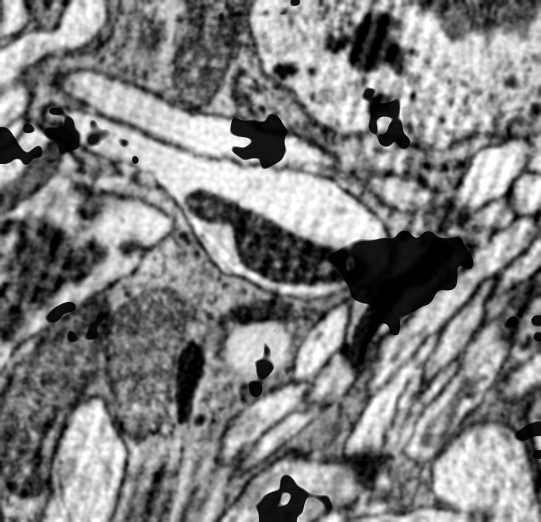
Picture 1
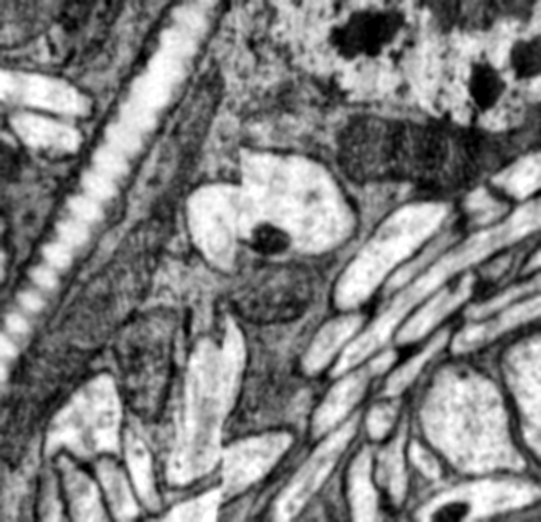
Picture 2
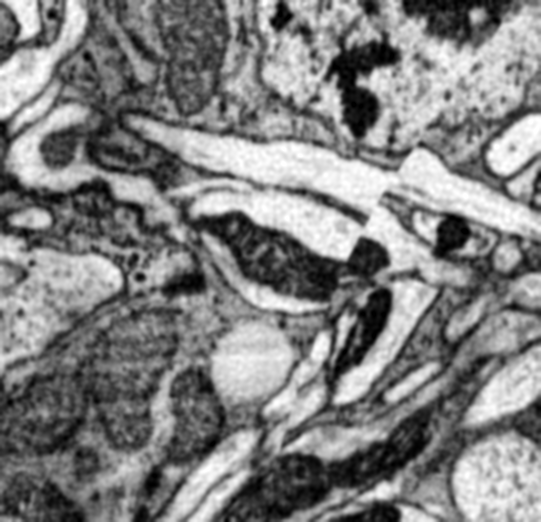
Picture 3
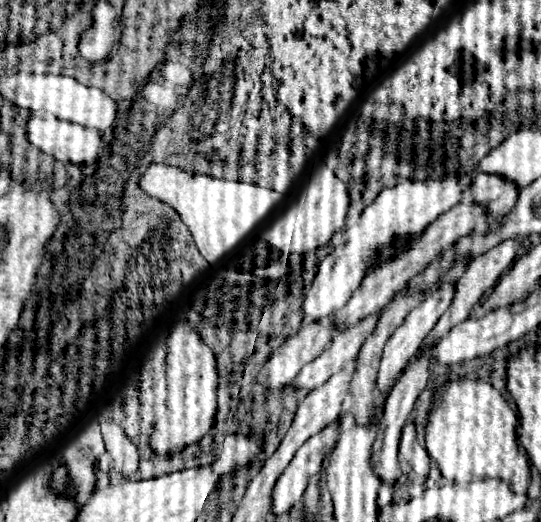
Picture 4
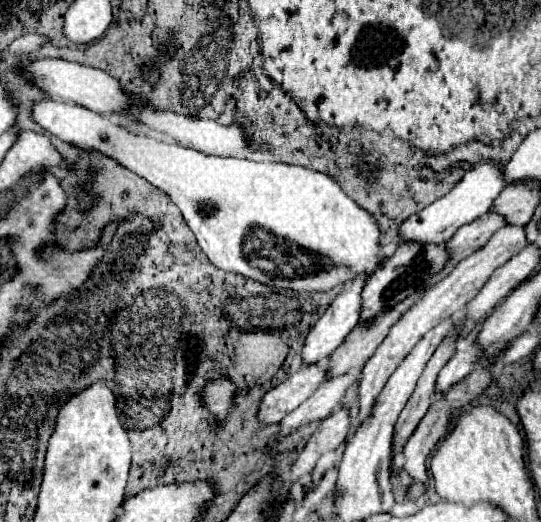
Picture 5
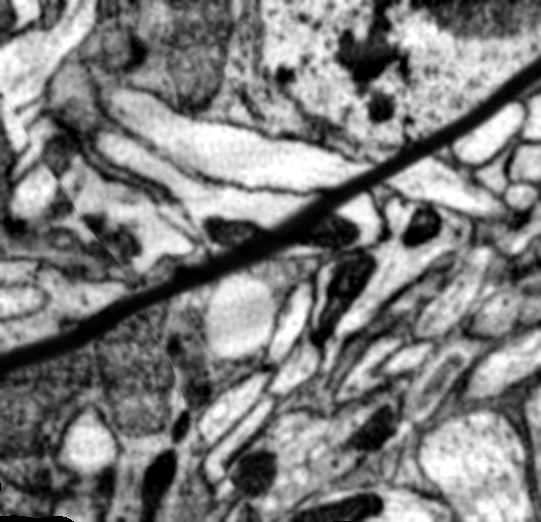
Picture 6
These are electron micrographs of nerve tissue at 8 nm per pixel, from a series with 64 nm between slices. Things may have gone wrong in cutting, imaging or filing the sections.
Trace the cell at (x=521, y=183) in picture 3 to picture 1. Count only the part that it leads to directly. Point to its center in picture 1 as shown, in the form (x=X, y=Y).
(x=498, y=215)

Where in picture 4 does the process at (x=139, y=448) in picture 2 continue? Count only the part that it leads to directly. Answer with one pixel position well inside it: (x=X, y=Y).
(x=124, y=454)

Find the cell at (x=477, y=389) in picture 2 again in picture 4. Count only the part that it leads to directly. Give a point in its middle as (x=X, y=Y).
(x=472, y=436)

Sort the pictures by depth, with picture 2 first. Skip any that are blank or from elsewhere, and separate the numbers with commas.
2, 4, 5, 1, 6, 3

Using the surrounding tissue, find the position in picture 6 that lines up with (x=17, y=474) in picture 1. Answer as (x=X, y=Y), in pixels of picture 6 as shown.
(x=12, y=461)

